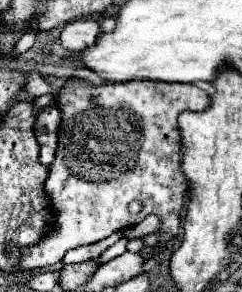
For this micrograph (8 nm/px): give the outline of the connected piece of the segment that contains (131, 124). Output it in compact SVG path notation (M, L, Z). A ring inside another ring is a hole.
M68 79L66 85L62 87L62 91L58 93L58 107L62 111L62 125L60 125L60 143L58 143L58 151L56 151L56 159L50 165L50 175L46 179L46 193L50 193L50 201L54 203L54 211L56 211L56 227L50 235L46 235L48 239L42 239L42 243L24 249L24 257L20 263L20 269L42 269L42 267L50 267L58 261L62 261L62 257L66 255L66 251L82 247L82 245L92 245L98 243L102 239L106 239L110 233L114 233L116 229L122 227L132 227L136 223L140 223L146 215L156 213L164 219L162 229L160 229L160 243L164 245L168 239L178 235L178 225L180 225L180 211L188 199L188 191L190 191L190 183L186 181L186 175L182 173L182 135L180 135L180 127L178 127L178 115L182 111L204 111L210 107L210 97L206 91L202 91L196 85L190 83L164 83L164 81L128 81L128 83L108 83L108 85L100 85L100 87L86 87L86 81L82 79ZM96 95L98 97L98 105L94 105L90 101L90 97ZM134 199L142 199L144 207L138 215L132 215L128 211L130 201Z

